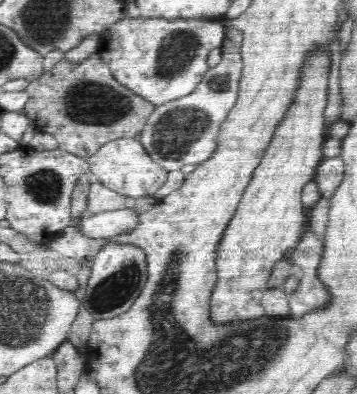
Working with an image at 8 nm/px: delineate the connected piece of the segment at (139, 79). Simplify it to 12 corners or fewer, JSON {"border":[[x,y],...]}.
{"border":[[124,18],[97,54],[155,106],[190,95],[224,43],[212,19]]}

